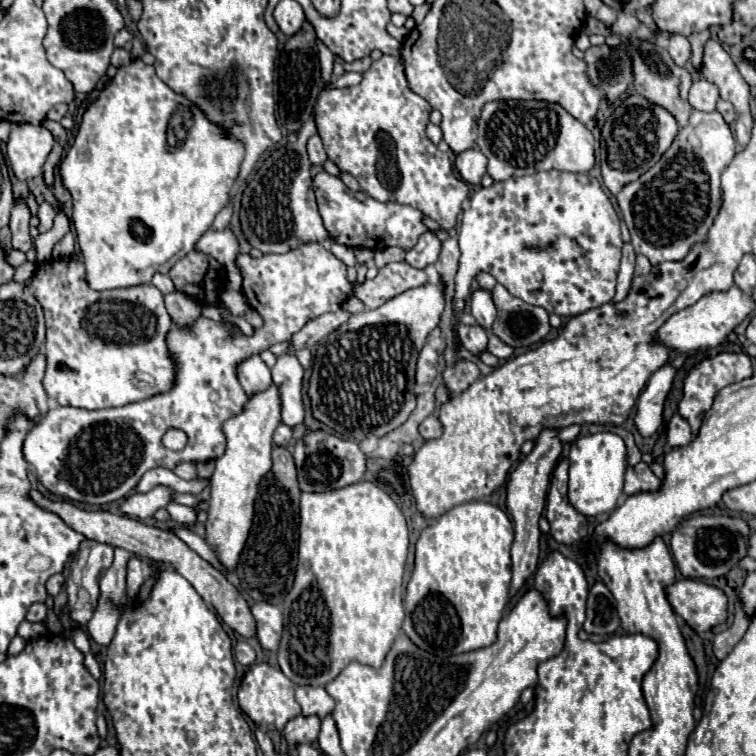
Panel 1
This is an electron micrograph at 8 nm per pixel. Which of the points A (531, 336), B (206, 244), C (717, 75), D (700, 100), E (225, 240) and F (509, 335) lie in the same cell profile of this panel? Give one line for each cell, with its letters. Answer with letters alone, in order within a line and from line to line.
A F
B E
C
D

